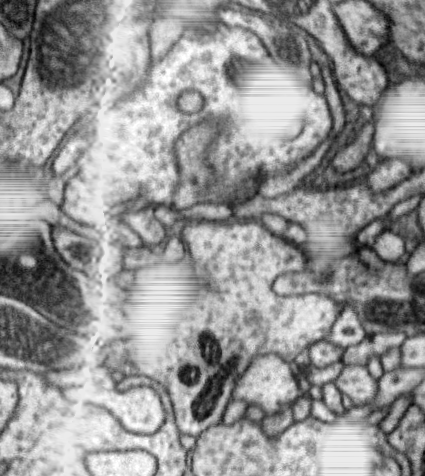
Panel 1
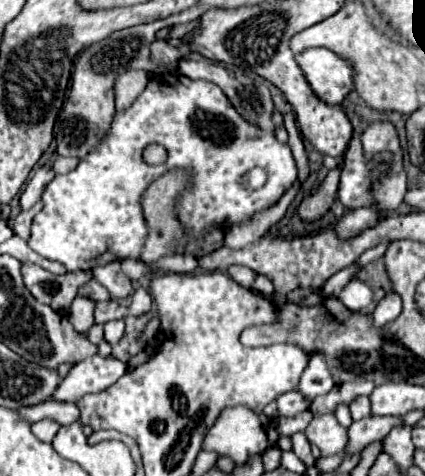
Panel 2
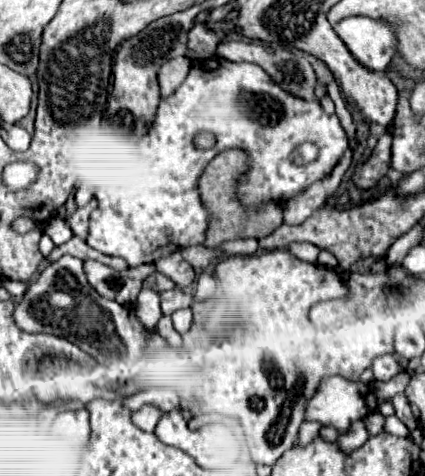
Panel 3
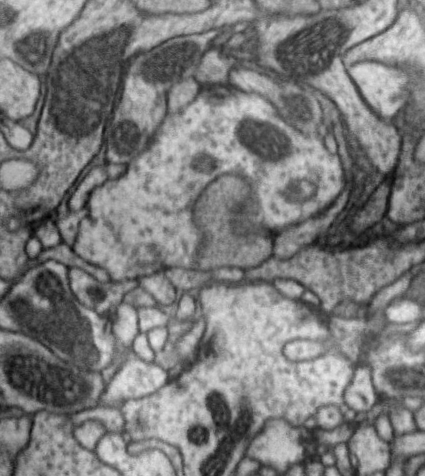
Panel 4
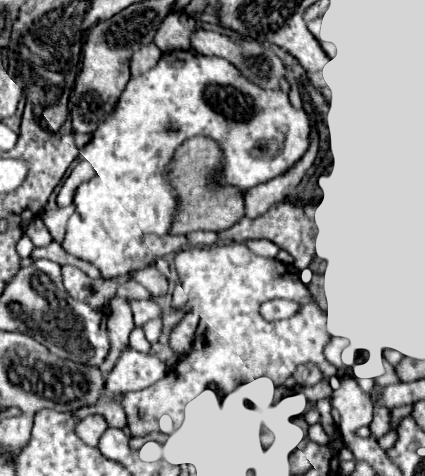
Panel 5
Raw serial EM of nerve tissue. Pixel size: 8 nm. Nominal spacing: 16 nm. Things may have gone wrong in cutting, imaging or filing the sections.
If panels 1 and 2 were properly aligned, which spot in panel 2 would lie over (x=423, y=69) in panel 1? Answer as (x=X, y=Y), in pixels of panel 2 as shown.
(x=387, y=117)

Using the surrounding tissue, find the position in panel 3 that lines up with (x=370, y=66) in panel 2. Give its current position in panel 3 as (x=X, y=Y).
(x=409, y=29)

